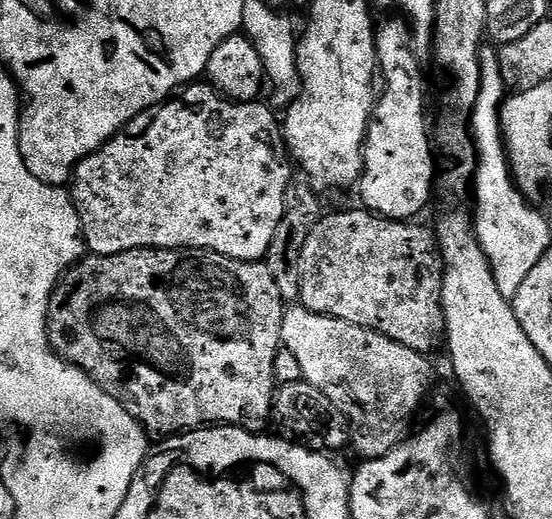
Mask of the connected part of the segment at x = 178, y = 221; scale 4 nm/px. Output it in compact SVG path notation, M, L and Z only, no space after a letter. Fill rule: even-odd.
M190 84L176 96L162 102L160 106L152 106L147 112L135 116L135 120L128 122L125 129L120 130L108 144L100 146L93 154L88 154L77 165L71 179L73 206L81 221L81 236L85 239L88 253L93 256L111 256L128 250L150 248L154 250L214 250L216 254L222 254L240 262L261 262L279 226L284 212L284 192L291 181L290 163L279 149L283 134L279 129L278 115L276 118L263 103L264 101L261 100L230 102L208 84Z

